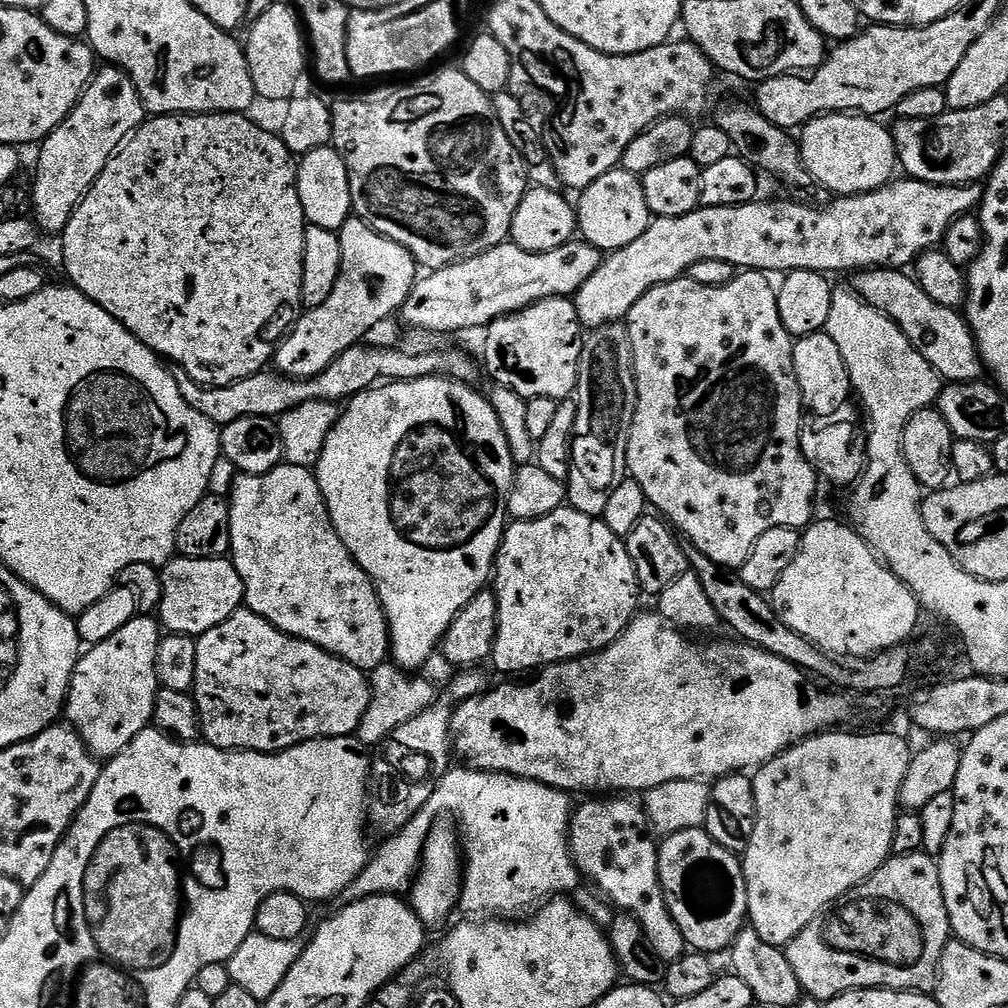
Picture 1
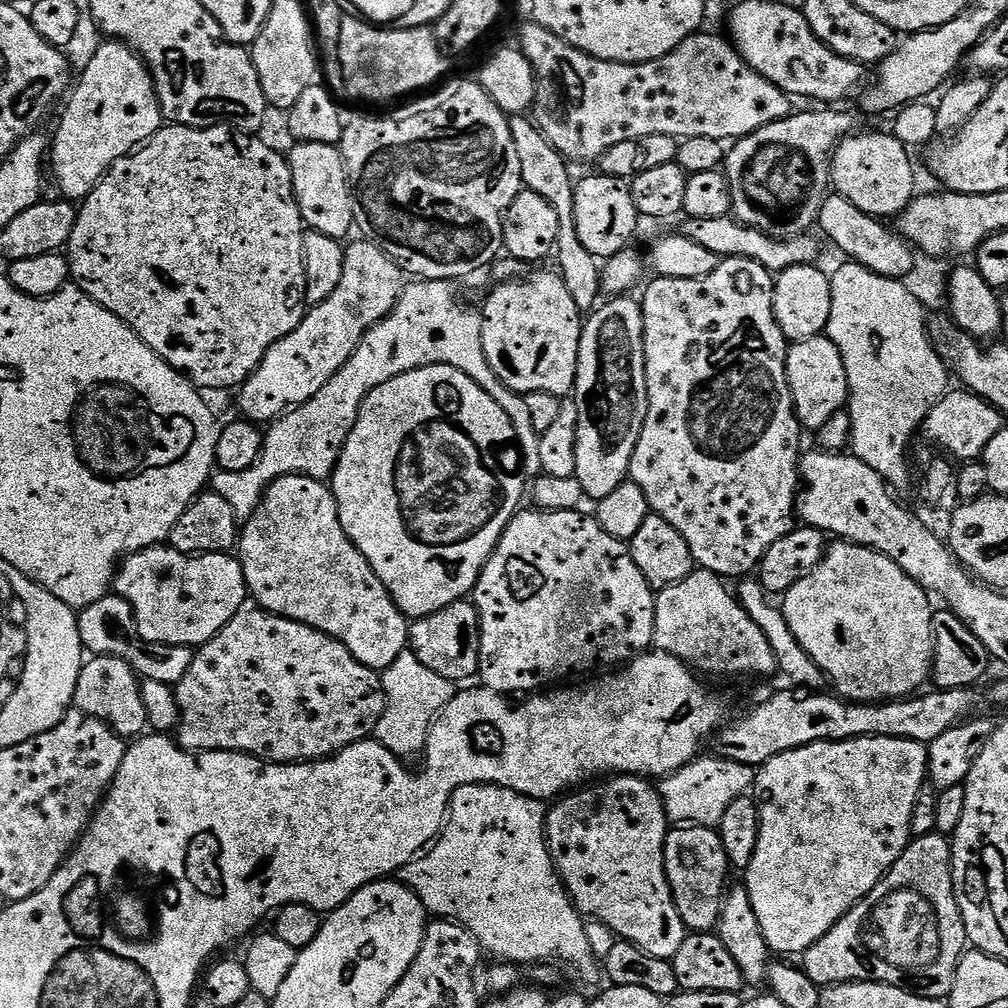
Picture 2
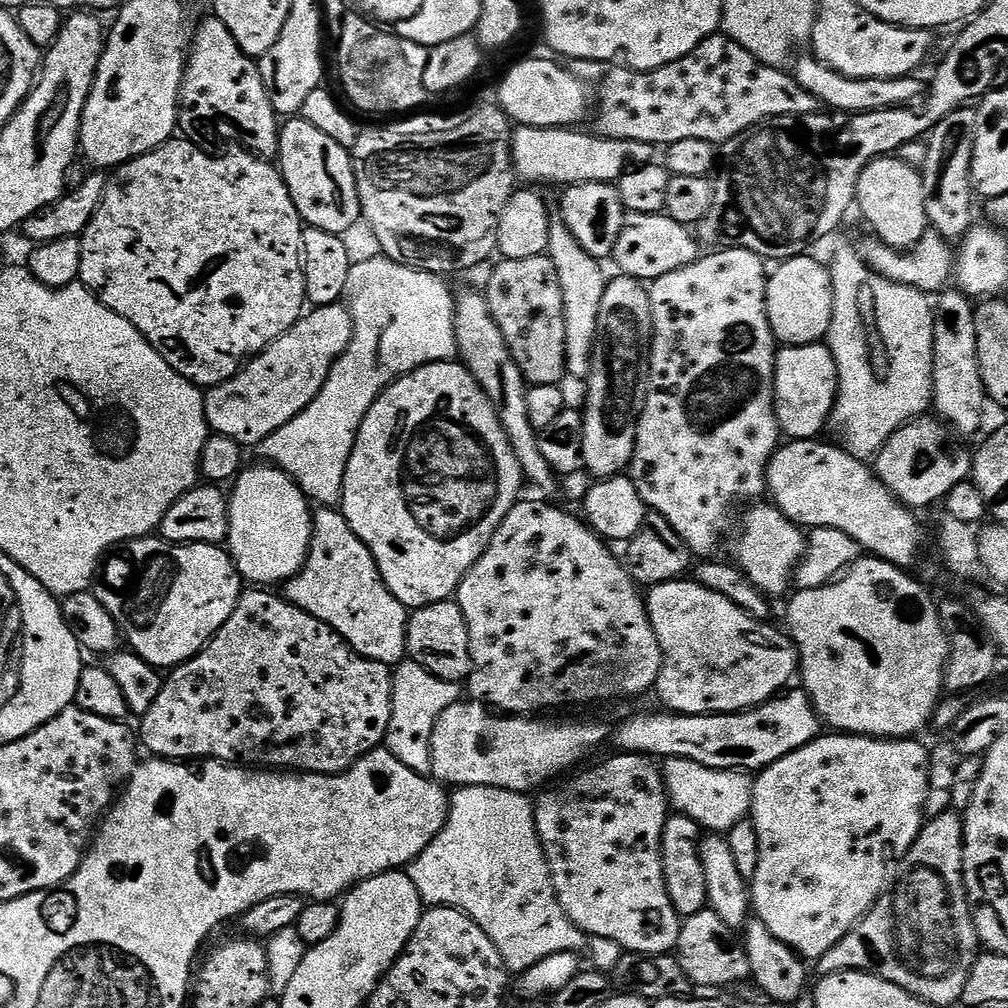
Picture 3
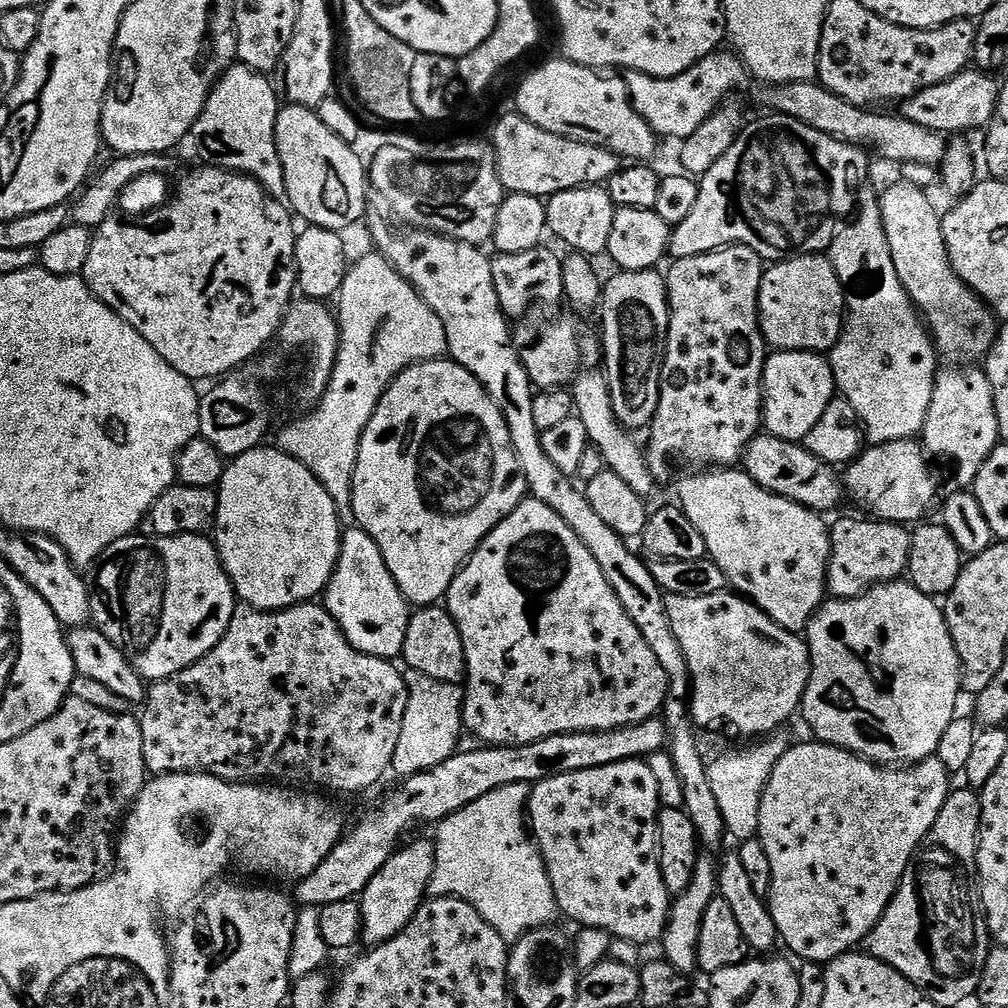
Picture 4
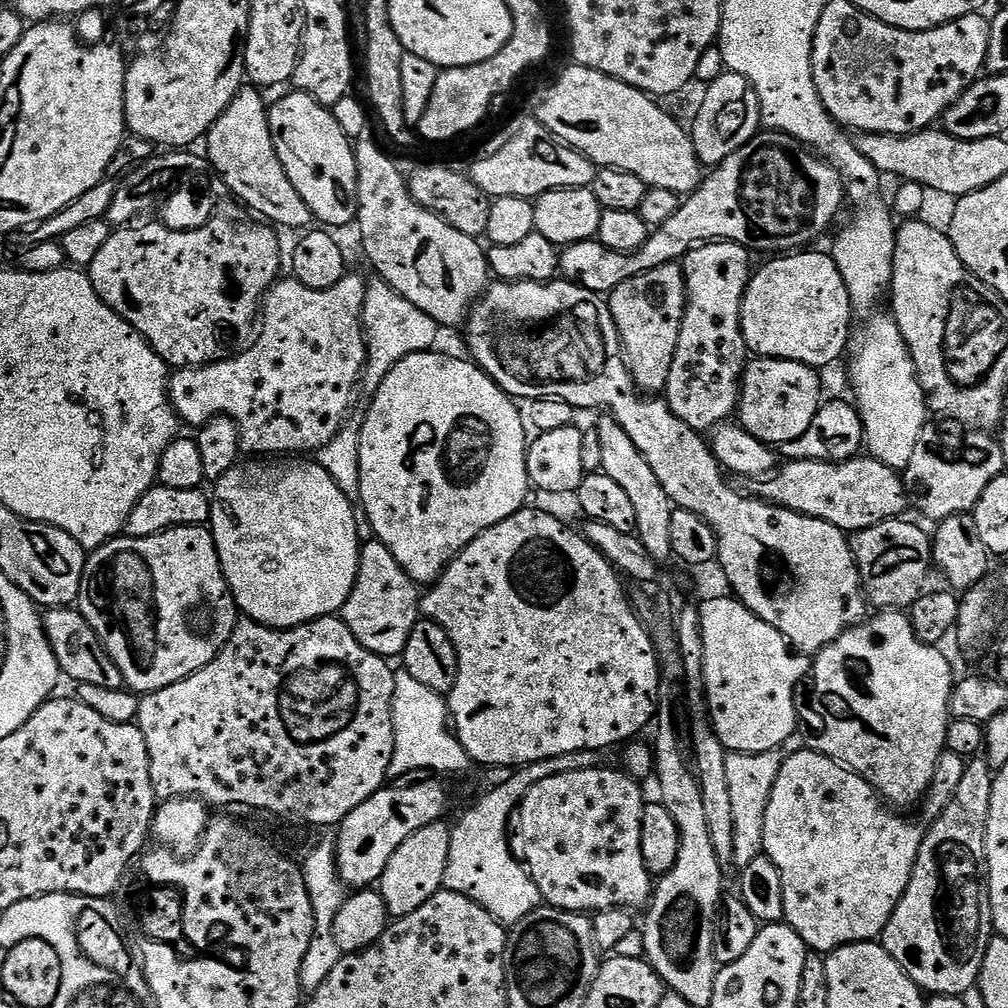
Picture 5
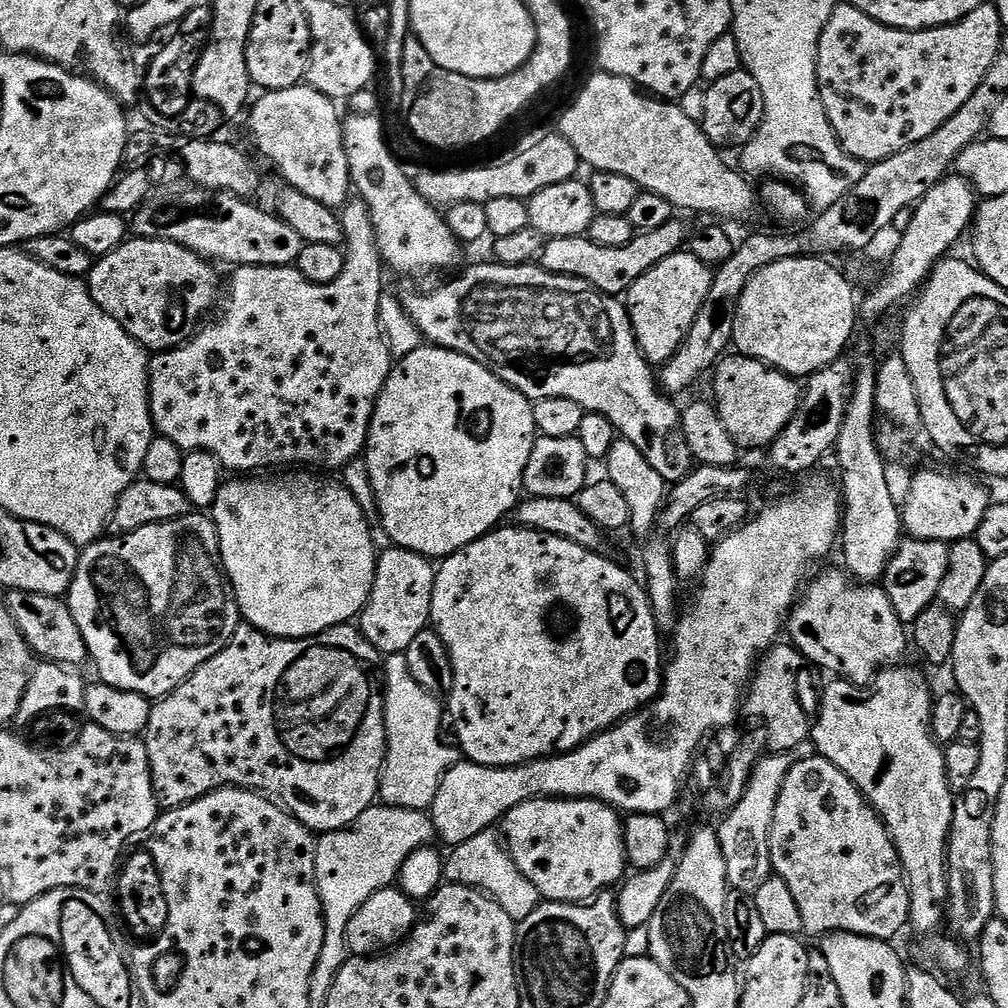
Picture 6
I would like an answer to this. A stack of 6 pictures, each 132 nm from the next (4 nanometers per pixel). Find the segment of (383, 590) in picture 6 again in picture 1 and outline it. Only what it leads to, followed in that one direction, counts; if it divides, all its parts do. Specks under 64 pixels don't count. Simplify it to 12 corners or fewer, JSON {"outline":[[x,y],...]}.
{"outline":[[312,468],[237,475],[244,604],[370,674],[376,585]]}

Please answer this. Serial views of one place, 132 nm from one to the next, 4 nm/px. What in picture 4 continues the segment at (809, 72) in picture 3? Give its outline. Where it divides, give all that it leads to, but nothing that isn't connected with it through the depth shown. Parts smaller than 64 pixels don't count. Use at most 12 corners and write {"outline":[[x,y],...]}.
{"outline":[[962,71],[907,97],[899,115],[926,130],[987,129],[1000,88]]}

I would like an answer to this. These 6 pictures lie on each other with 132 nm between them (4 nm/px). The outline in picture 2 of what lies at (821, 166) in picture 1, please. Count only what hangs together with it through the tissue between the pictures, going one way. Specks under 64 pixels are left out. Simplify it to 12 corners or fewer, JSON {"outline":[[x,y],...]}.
{"outline":[[849,134],[830,184],[859,210],[899,217],[917,195],[909,149]]}

